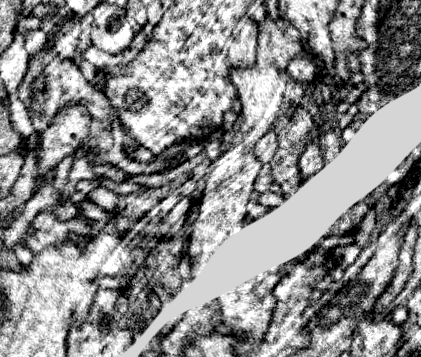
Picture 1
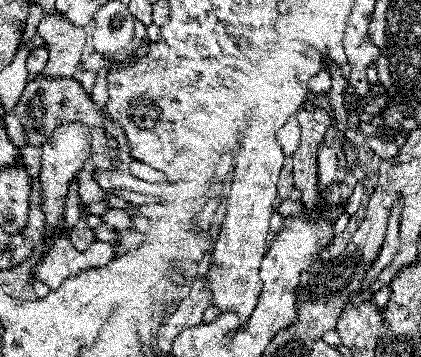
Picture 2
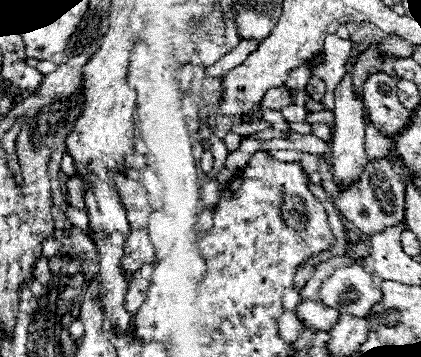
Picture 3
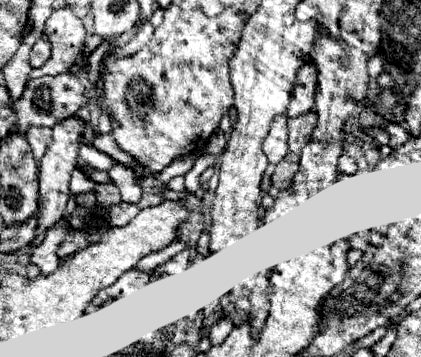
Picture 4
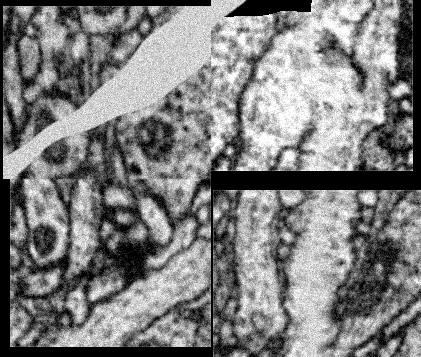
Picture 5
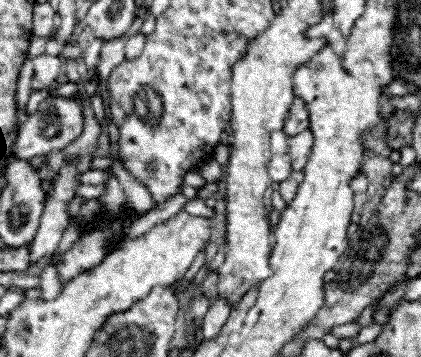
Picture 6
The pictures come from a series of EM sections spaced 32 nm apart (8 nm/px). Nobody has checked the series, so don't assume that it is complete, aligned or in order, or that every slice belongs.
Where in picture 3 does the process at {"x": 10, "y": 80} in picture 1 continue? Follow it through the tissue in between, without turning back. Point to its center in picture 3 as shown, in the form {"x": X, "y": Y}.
{"x": 420, "y": 218}

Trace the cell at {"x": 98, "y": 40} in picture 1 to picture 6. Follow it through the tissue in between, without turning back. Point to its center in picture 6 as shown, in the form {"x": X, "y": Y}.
{"x": 114, "y": 16}

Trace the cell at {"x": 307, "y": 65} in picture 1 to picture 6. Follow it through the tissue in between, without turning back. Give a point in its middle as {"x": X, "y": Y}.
{"x": 296, "y": 124}

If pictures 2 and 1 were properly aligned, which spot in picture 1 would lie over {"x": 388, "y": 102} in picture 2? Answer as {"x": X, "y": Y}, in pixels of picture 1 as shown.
{"x": 369, "y": 92}

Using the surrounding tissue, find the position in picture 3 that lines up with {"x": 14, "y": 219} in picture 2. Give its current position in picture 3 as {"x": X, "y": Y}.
{"x": 378, "y": 89}

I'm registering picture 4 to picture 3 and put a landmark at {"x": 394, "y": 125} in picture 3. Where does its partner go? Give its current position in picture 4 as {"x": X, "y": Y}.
{"x": 13, "y": 148}

